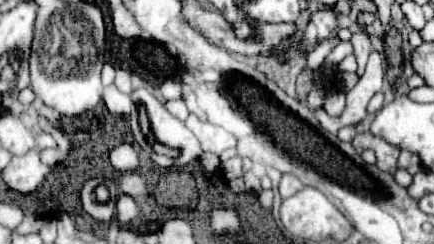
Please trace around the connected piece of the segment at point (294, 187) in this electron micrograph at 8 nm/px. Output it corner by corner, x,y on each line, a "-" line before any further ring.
288,173
282,175
282,179
280,179
280,195
282,195
282,199
294,195
294,193
300,191
300,189
302,189
302,183
300,183
298,177
288,175

